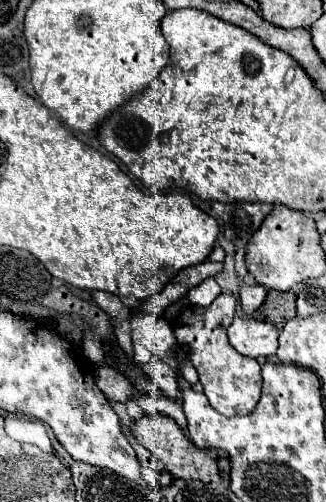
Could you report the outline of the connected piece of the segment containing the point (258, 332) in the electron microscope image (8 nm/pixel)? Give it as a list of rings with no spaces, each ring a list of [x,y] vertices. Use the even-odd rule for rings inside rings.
[[[233,318],[227,328],[229,344],[247,358],[273,356],[277,350],[279,330],[271,322],[253,320],[253,318]]]

